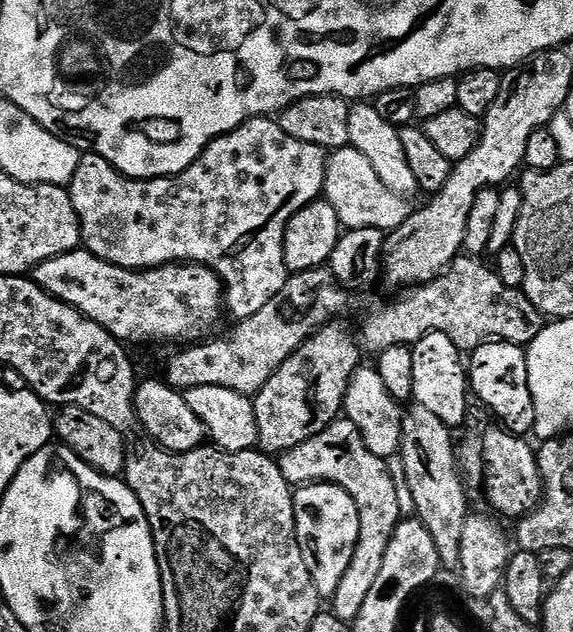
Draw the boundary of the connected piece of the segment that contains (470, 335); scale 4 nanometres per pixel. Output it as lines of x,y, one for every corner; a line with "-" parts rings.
460,256
439,275
438,278
432,280
432,282
426,282
423,286
412,286
410,288
404,289
403,294
400,296
396,302
391,302
388,306
383,306
380,310
375,310
367,319
363,322
363,338
361,337
361,346
364,351
372,350
372,355
378,356
385,348
393,348
394,346
409,346
412,347
416,342
420,342
422,338
425,337
429,332
445,332
445,336
449,336
449,340
453,340
453,344
459,346
460,351
470,352
476,350
478,346
484,346
486,342
511,342
515,346
526,347
537,335
543,330
545,325
545,316
536,309
535,305
530,302
524,296
522,289
511,290
505,284
501,284
501,280
495,274
494,269
490,265
487,266
483,263
483,260
480,260
475,256

